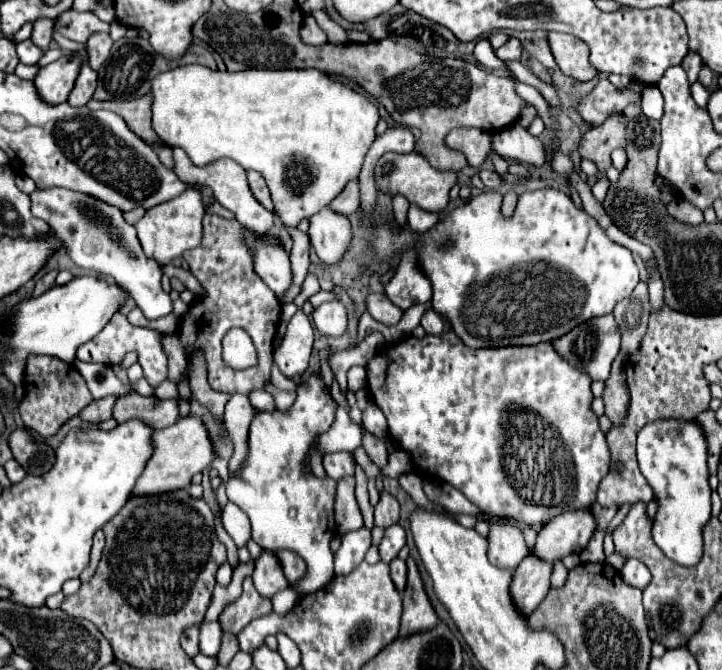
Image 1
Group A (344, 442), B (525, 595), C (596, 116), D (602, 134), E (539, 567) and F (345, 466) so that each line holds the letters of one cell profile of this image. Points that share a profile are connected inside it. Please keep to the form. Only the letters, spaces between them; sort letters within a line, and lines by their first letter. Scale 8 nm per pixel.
A
B E
C
D
F

